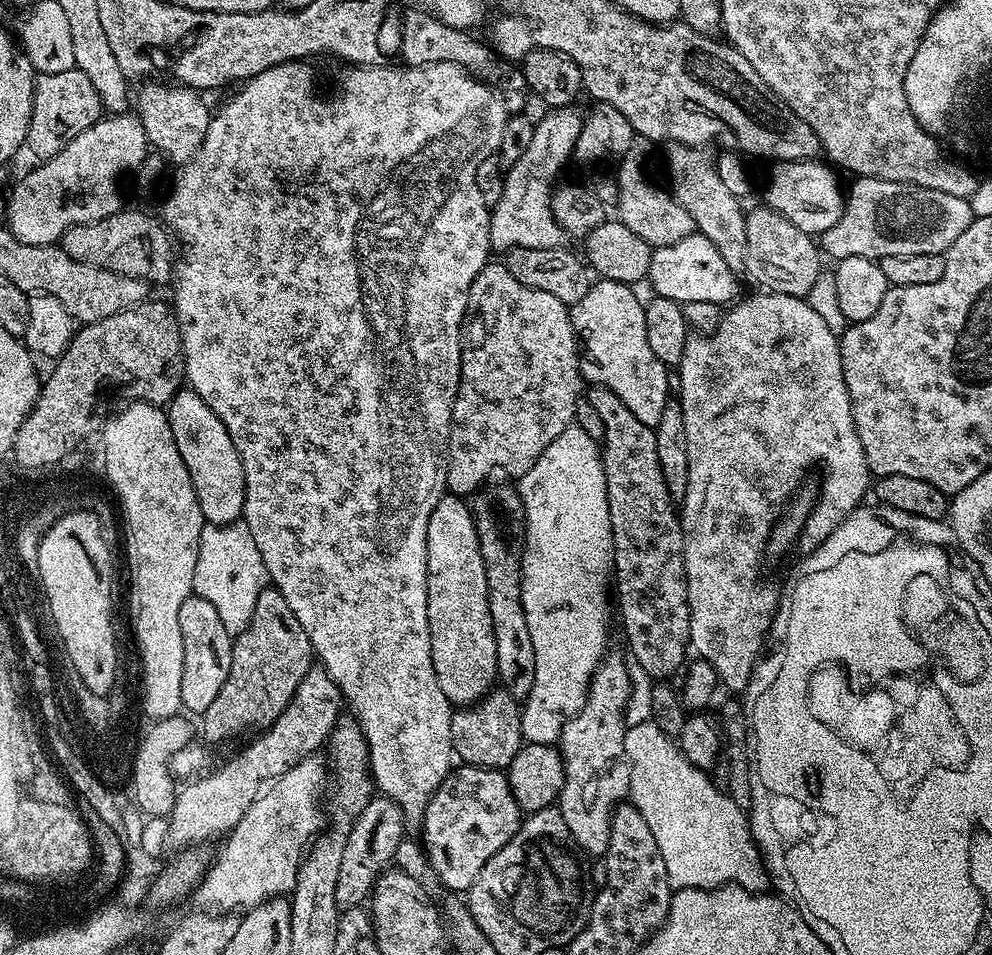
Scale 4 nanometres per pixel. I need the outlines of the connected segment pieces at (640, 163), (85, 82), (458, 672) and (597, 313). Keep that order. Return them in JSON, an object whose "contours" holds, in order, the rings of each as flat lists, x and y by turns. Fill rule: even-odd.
{"contours":[[[633,135,630,146,619,157,620,169,616,172,616,212,621,224,633,234,638,234,642,242,652,249,662,246,674,246,674,242,682,242,682,238,691,236,694,225,690,214,672,197,671,191,659,188,644,173,644,163,654,148,653,141,645,136],[664,191,664,192,663,192]],[[74,67,62,70,62,74,37,75,26,141,27,151,32,151,37,161,54,158,54,154,58,154,58,150,62,150,66,142,78,138,82,130,94,126,94,122,101,119,100,95,91,85,90,78,82,74,82,70]],[[446,494,434,506,434,514,430,514,430,522,426,526,426,574,428,575,428,621,430,622,430,650,434,658,434,674,438,674,438,686,442,686,442,694,453,706,471,706,477,700,493,691,497,683,496,667,498,666,498,650,494,650,494,626,490,622,490,602,488,601,488,587,486,586,486,566,482,562,482,554,478,546,476,524,472,520,471,507,461,497]],[[600,278,590,284,589,290,580,302,571,305,572,325,576,331,579,347,582,349,580,375,589,385,609,388,626,406,630,406,630,414,634,414,638,422,655,429,662,418,664,405,670,400,669,369,658,358,654,358,654,350,650,350,650,342,646,342,644,304,632,292,635,291,627,284]]]}

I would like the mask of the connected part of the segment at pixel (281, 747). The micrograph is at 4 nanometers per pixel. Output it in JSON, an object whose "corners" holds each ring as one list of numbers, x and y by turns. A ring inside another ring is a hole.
{"corners":[[313,666,306,678,298,682,298,690,292,695,286,710,282,710,282,714,263,734,257,735,260,737,253,744,242,749,233,760,209,776,201,775,177,791,172,815,167,817,167,843,173,844,173,849,183,850,197,842,204,842,200,840,212,840,215,836,227,837,238,826,238,822,242,822,246,810,250,810,256,797,272,781,327,745,328,737,341,719,340,704,340,688,334,678,330,678,323,667]]}

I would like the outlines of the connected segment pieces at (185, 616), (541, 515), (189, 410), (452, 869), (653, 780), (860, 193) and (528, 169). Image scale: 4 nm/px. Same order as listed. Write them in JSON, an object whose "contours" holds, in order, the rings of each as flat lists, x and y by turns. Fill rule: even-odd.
{"contours":[[[195,594,182,602,178,610,178,627,182,629,182,698,181,705,196,714,203,714,218,698,218,690,222,690,222,682,230,674,232,661,233,633,226,630,222,617,214,605,206,602,206,598]],[[569,426,542,450,538,462,526,470,526,474,519,477,518,491,524,507,524,561,522,562,522,610,526,614,526,626,530,626,530,642,534,645,534,686,530,686,530,694,522,701,522,719,524,721,524,738,530,744,555,745,560,738,560,732,570,718,582,710,588,699,588,685,592,683,592,676,600,667,600,661,609,651,608,645,608,604,610,608,610,577,612,567,612,531,610,530,610,514,608,513,608,499,606,498,606,478,604,477,604,462,601,445,586,430]],[[181,390,166,405,170,430,190,474,198,506,210,524,235,524,244,515,244,471,238,450,218,414,191,390]],[[460,766,449,772,424,811,424,852,436,876,452,894,464,894,478,878,485,862,520,829,522,813,508,785,508,777,494,768]],[[653,720,638,722,637,724,628,724,624,730,624,753,630,766,630,790,628,795,633,806,640,811,642,818,646,818,646,826,650,826,650,831,654,833,654,842,658,842,658,850,662,854,662,862,666,862,666,874,668,882,673,889,681,888,721,888,724,884,733,882,740,885,741,888,751,892,768,892,770,888,770,877,768,869,764,867,764,859,760,857,760,849,756,847,756,839,752,837,749,817,745,809,738,807,731,796,723,788,717,788,716,781,707,771,692,765,680,748,679,743,673,737,666,735]],[[865,176,851,182,841,218,818,236,821,253,833,256,836,262,846,258,879,262,890,254,943,254,974,218,972,205,965,197,942,194,942,190]],[[561,106,545,113,540,121,535,121,534,138,530,138,530,146,526,146,522,158,518,158,518,162,514,162,507,169,508,173,502,176,500,197,496,204,491,205,488,217,488,243,493,249,528,247,550,250,565,247,566,233,555,220,551,200,557,183,556,175,571,158,576,144,581,143,580,131,584,125,584,116,576,106]]]}

